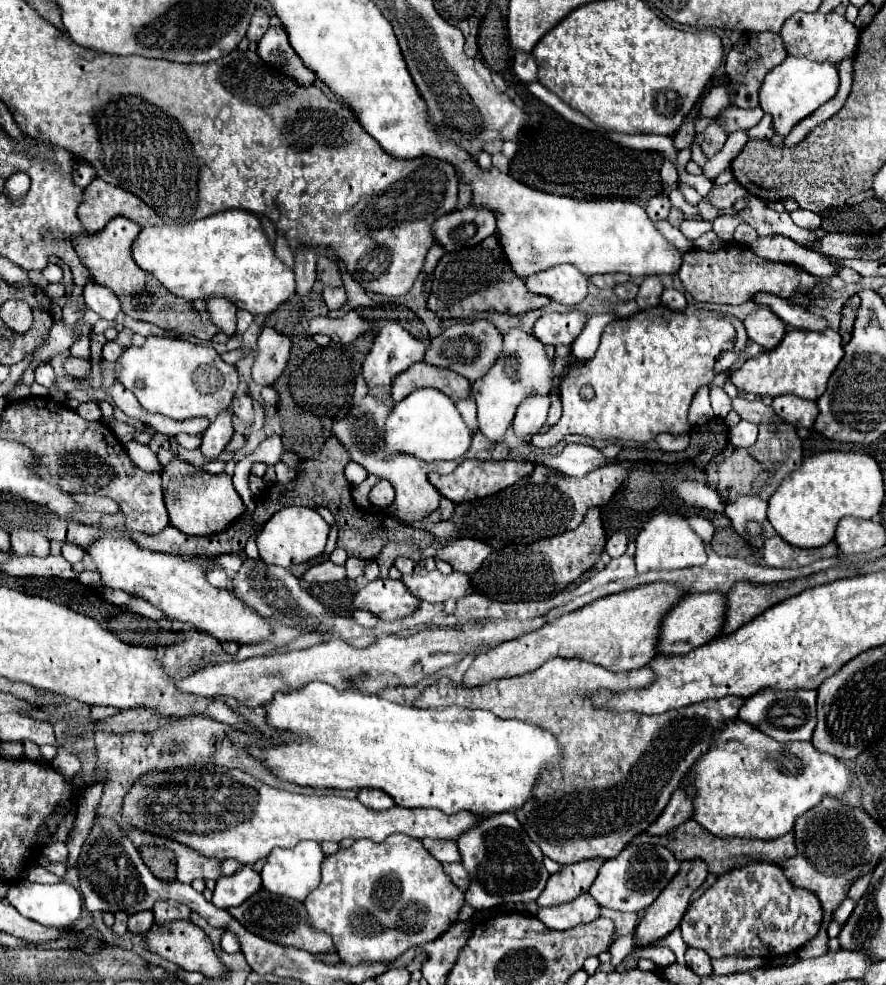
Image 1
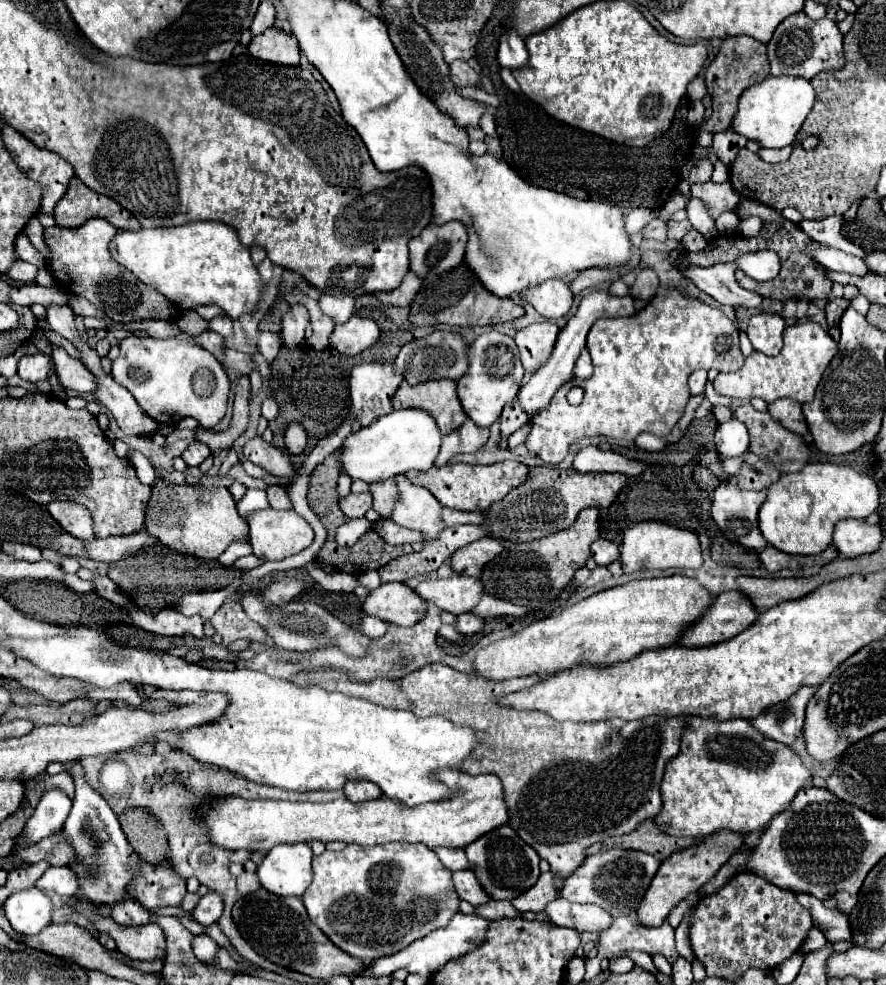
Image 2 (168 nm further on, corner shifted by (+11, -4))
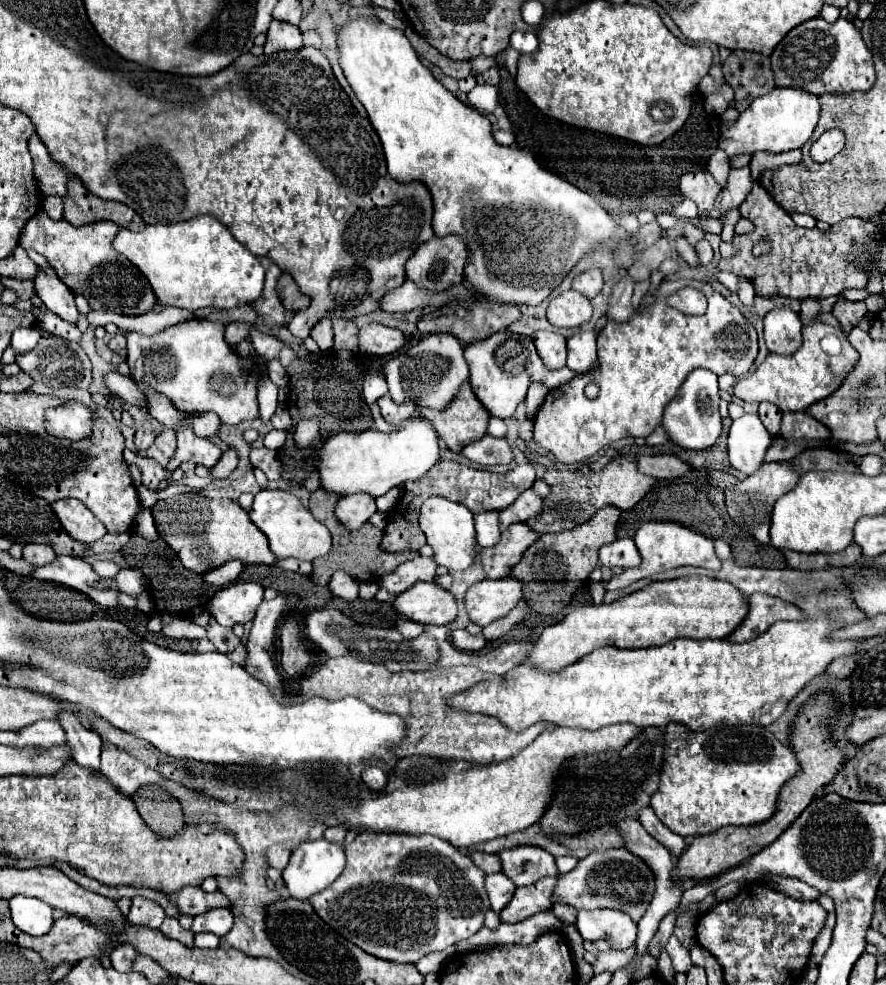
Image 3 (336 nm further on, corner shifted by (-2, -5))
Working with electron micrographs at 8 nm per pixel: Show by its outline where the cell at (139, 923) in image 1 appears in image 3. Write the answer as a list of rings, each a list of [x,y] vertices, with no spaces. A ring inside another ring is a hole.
[[[136,896],[136,898],[132,898],[132,906],[130,906],[130,912],[126,918],[134,926],[144,926],[144,928],[156,930],[156,928],[160,928],[166,914],[156,902]]]

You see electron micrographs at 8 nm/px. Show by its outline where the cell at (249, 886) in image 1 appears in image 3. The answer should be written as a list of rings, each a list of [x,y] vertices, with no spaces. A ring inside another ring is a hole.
[[[214,908],[206,914],[194,916],[192,932],[212,932],[216,936],[224,936],[232,928],[232,912],[230,908]]]

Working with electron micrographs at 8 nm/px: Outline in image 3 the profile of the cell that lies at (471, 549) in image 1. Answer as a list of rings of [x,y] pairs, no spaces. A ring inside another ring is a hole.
[[[522,522],[512,524],[510,530],[504,530],[496,546],[480,550],[480,562],[486,572],[486,578],[506,578],[510,574],[510,568],[520,560],[524,550],[536,538],[538,534]]]

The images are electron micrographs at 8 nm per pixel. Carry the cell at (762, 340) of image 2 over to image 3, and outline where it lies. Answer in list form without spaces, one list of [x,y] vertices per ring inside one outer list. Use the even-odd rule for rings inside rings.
[[[776,308],[764,316],[764,340],[770,352],[794,354],[802,344],[800,316],[790,308]]]

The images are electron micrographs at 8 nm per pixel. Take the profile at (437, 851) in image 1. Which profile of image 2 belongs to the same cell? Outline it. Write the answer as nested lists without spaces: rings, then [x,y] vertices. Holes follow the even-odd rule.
[[[437,847],[433,849],[437,853],[437,857],[441,859],[441,863],[451,869],[451,871],[459,871],[459,869],[469,869],[469,861],[465,857],[463,849],[449,849],[449,847]]]

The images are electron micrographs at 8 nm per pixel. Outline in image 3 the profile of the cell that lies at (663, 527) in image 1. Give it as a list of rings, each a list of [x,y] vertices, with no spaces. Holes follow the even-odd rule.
[[[644,522],[636,536],[636,548],[642,556],[642,564],[638,568],[630,568],[624,570],[618,578],[612,576],[612,580],[608,582],[608,590],[616,590],[616,588],[626,588],[628,584],[640,580],[640,578],[650,578],[656,572],[664,572],[670,568],[680,568],[680,566],[698,566],[698,568],[710,568],[710,570],[720,570],[720,560],[714,554],[714,540],[706,538],[690,528],[684,528],[680,524],[674,522]]]

